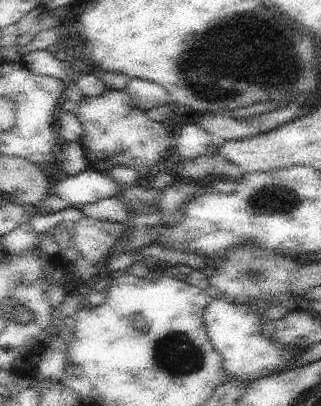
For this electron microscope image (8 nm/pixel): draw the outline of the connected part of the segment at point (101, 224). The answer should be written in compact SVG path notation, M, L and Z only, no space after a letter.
M91 217L82 218L74 227L71 244L82 257L97 265L108 261L110 250L126 230L122 224Z

